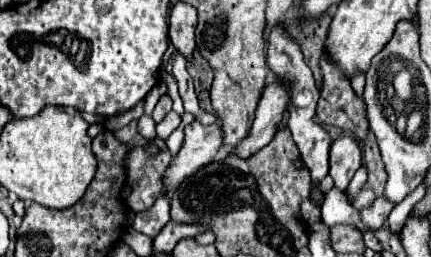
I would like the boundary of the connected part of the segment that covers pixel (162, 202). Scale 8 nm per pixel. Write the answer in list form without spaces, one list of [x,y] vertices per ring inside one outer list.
[[[160,195],[150,209],[136,213],[132,227],[138,233],[144,233],[144,235],[154,239],[168,221],[170,221],[170,203],[168,203],[166,195]]]

